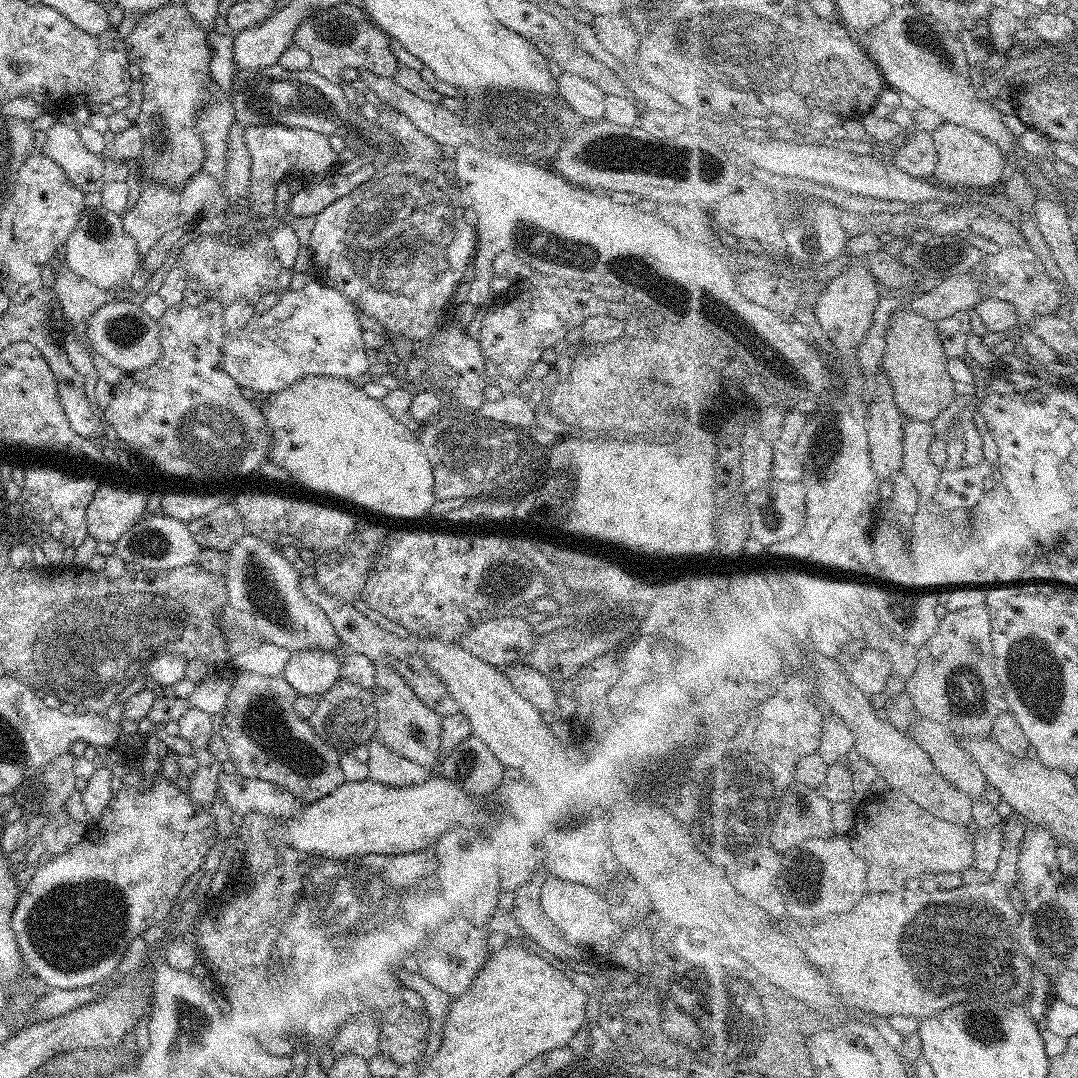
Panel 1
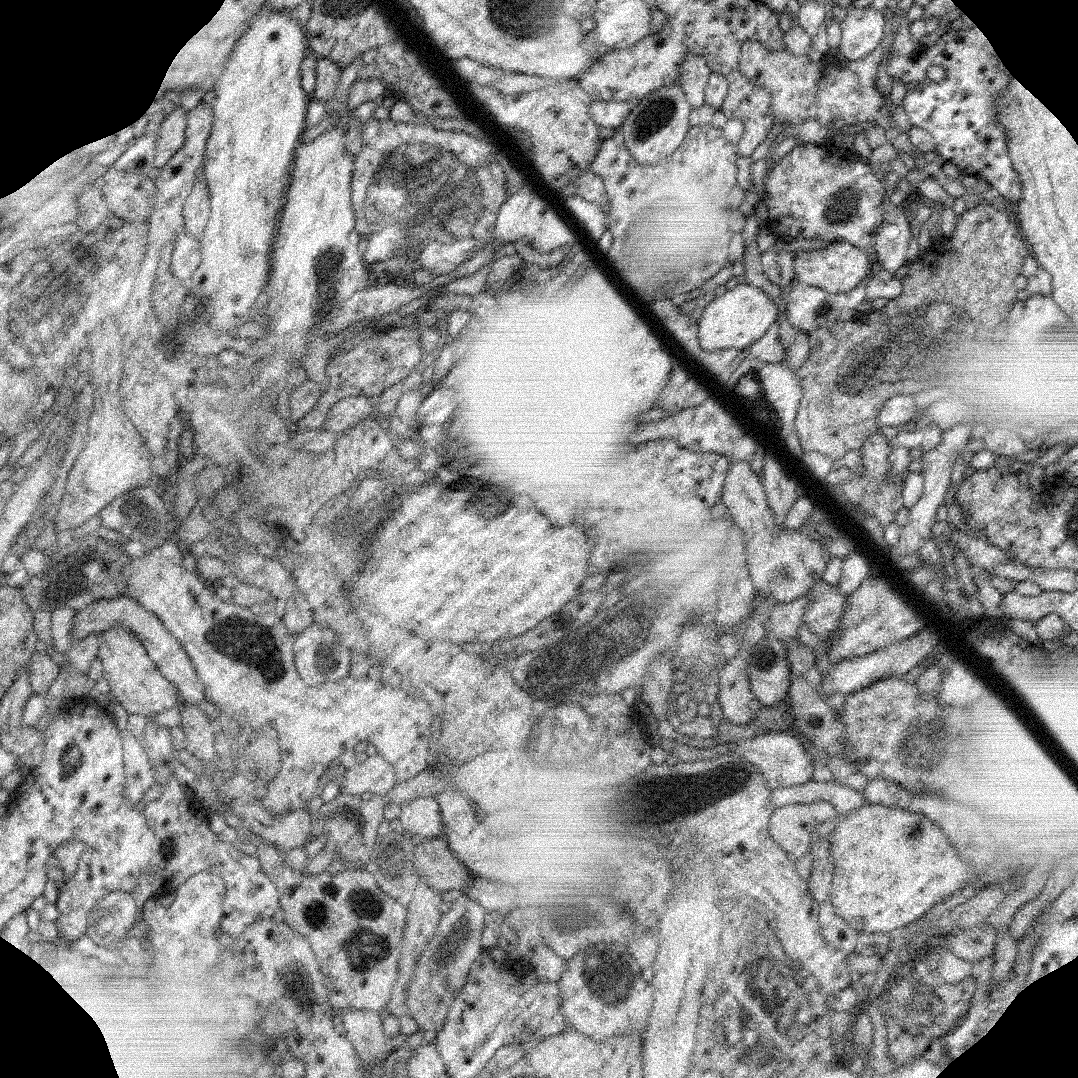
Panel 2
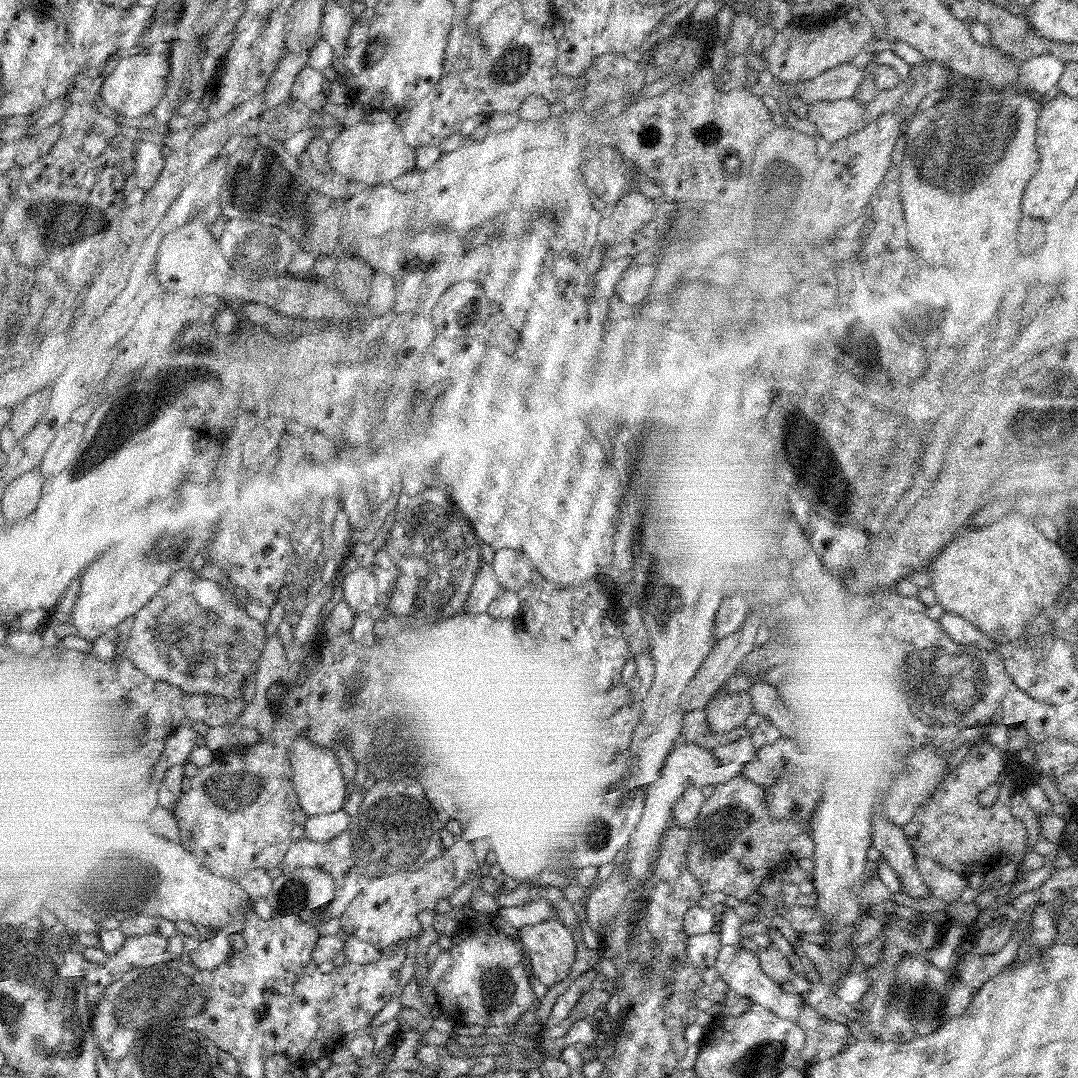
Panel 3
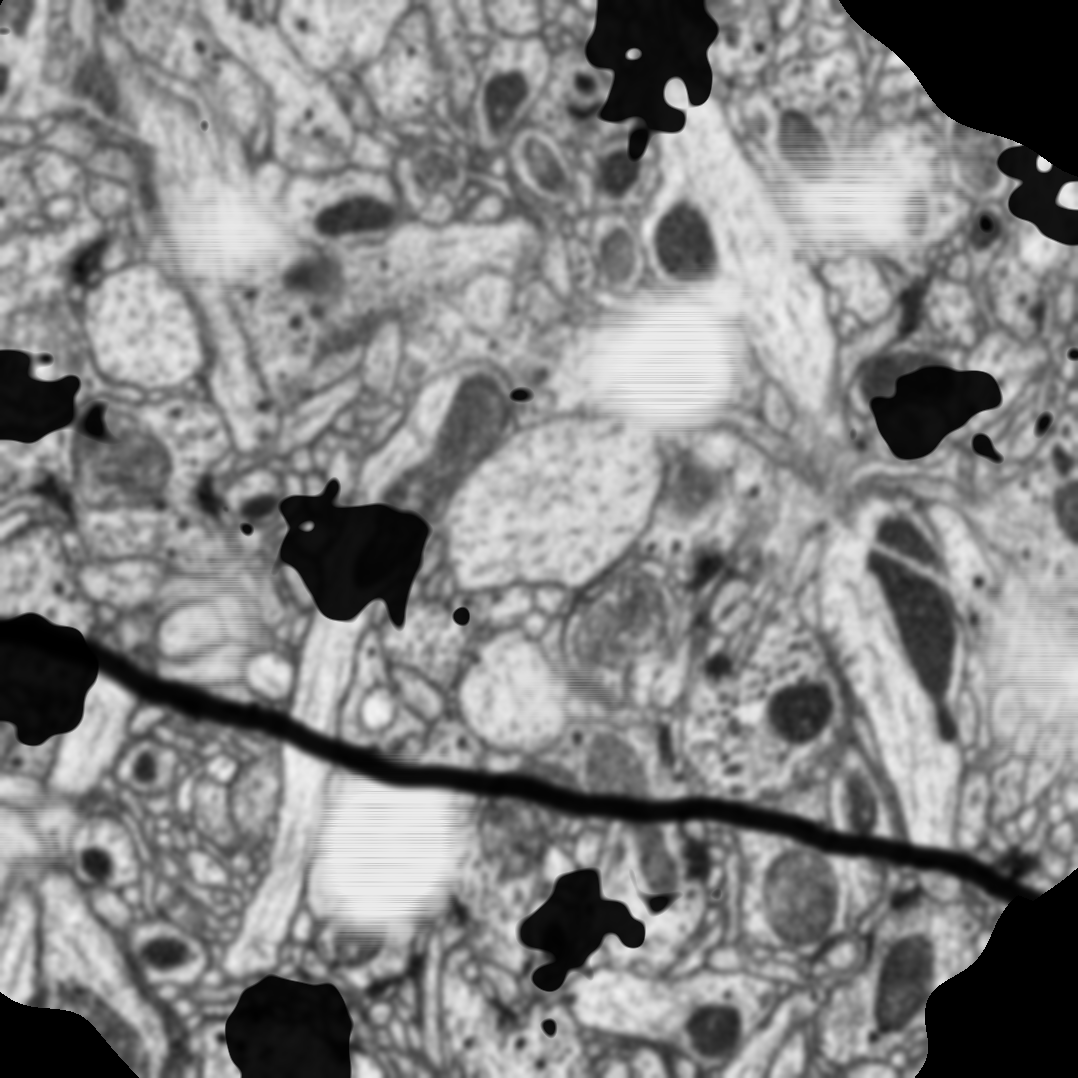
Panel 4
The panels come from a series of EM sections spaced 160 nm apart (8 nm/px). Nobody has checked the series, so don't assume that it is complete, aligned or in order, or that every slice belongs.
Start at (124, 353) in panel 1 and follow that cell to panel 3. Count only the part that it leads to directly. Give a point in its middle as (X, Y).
(298, 897)

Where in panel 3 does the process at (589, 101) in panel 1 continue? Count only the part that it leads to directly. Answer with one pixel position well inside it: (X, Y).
(20, 498)

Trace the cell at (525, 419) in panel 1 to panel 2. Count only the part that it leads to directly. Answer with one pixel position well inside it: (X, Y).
(436, 409)

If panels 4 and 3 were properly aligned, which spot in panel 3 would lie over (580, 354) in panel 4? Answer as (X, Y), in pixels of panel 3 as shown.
(579, 360)

